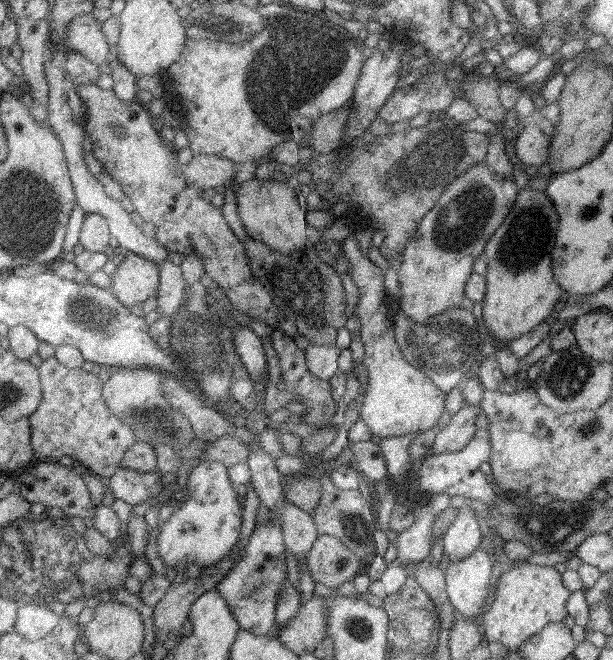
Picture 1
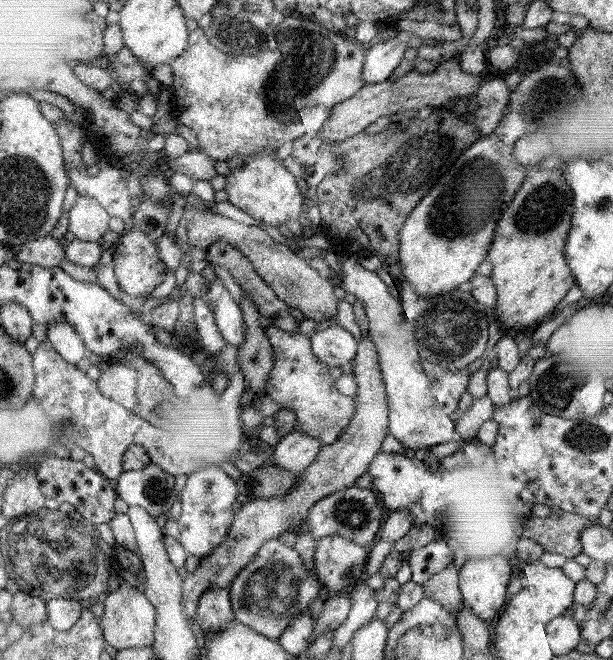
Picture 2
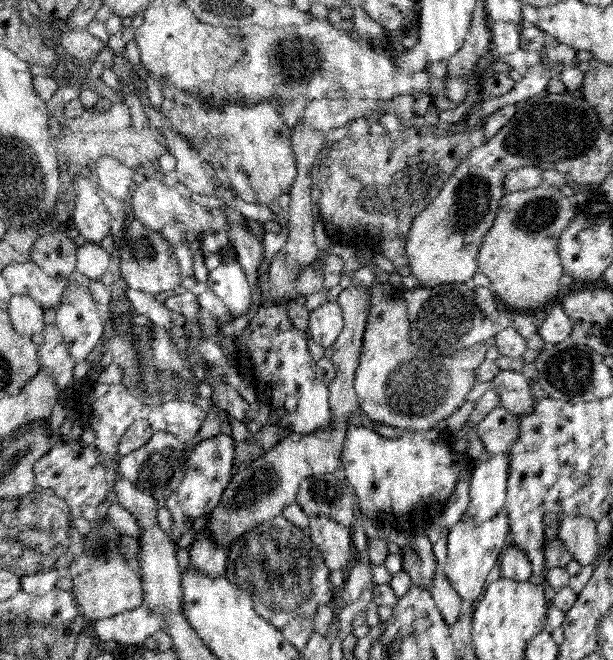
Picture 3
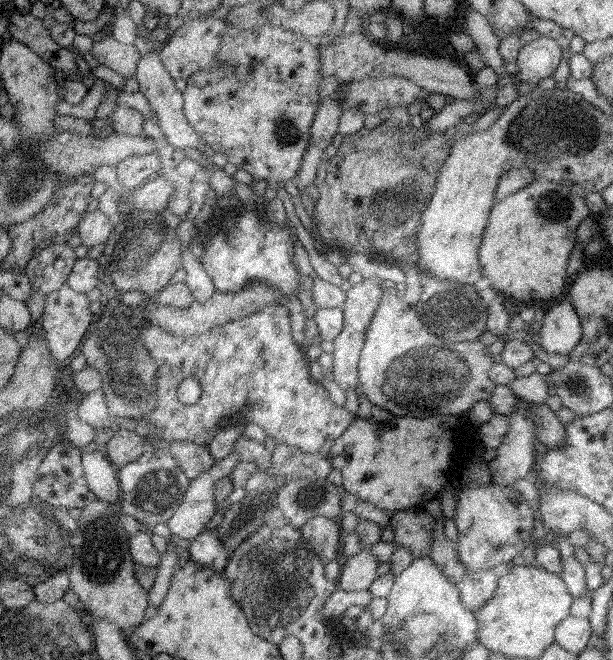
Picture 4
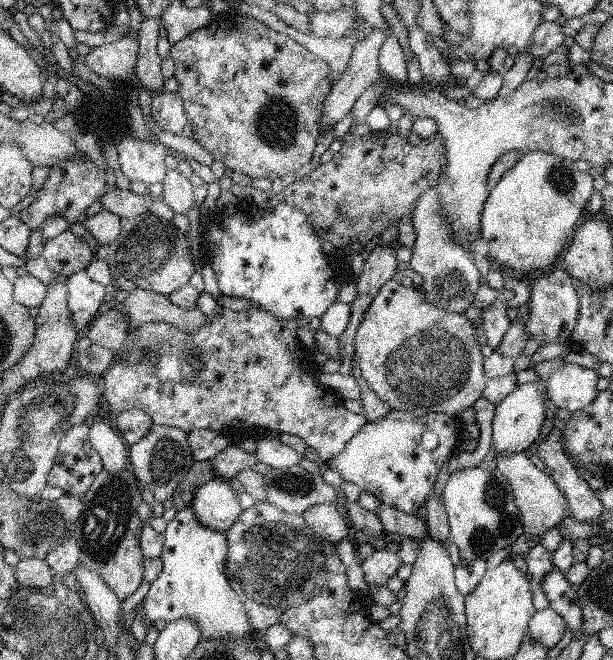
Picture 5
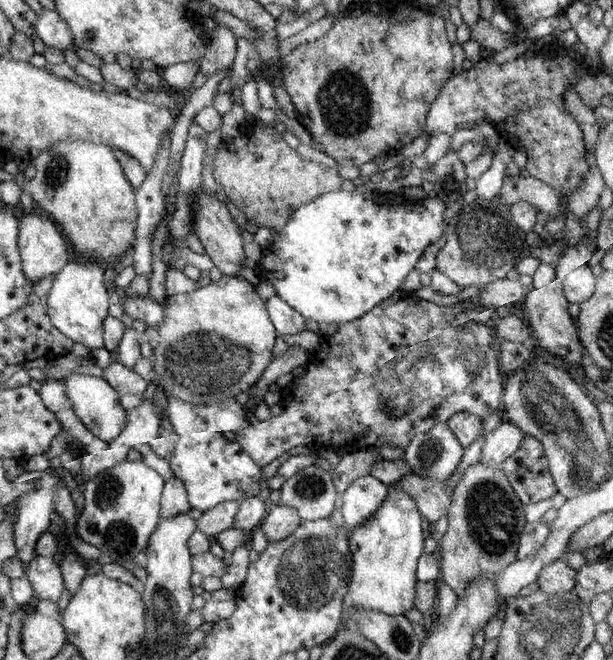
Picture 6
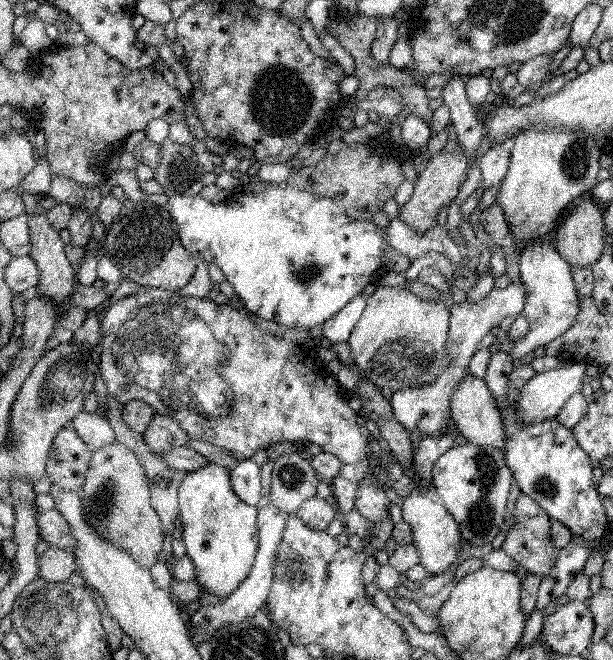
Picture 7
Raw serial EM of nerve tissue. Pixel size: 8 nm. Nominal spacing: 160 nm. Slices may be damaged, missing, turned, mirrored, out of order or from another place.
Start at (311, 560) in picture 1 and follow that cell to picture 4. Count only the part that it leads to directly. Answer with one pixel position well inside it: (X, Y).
(323, 536)

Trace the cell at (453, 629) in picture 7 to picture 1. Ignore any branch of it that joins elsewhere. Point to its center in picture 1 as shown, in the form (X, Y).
(529, 597)

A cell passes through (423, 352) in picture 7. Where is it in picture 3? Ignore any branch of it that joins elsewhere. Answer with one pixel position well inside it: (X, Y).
(395, 384)

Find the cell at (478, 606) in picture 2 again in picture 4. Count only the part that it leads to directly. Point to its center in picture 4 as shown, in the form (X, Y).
(496, 523)

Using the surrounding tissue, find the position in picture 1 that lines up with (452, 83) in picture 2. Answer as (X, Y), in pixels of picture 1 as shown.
(458, 84)

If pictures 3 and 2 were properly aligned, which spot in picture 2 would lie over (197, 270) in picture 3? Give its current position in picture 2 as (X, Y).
(188, 273)

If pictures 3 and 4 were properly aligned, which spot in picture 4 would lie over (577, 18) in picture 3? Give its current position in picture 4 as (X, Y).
(570, 7)

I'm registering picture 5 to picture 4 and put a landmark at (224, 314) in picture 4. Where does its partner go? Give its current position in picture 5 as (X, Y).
(226, 323)

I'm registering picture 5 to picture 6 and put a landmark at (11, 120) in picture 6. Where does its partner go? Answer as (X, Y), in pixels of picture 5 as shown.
(608, 116)

